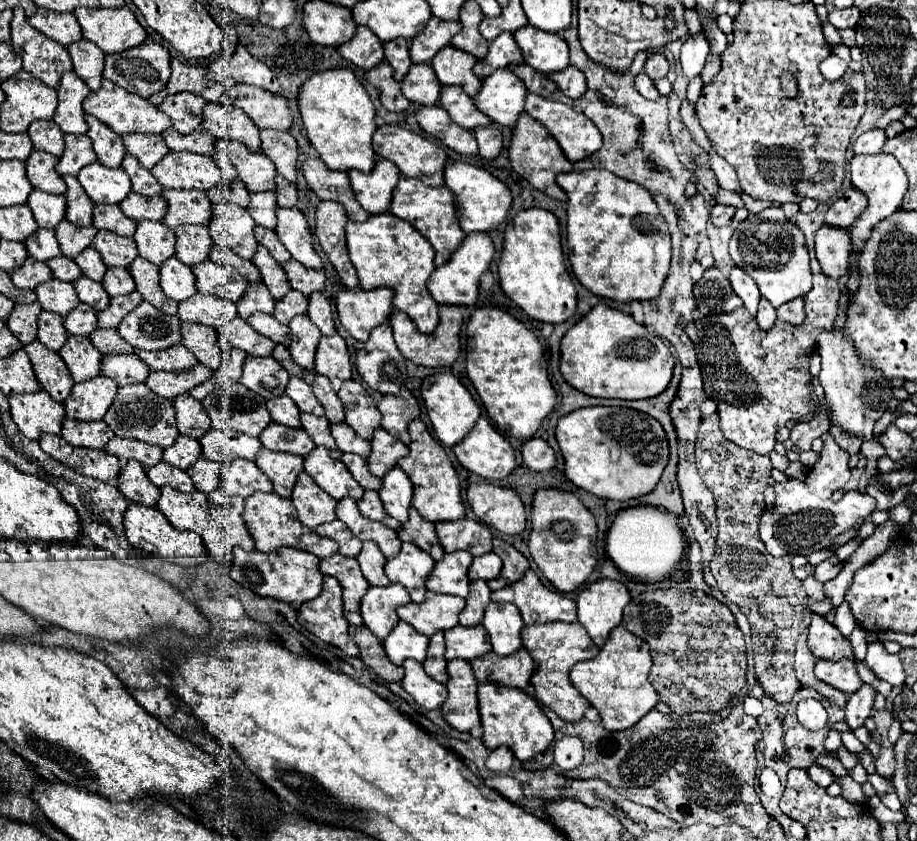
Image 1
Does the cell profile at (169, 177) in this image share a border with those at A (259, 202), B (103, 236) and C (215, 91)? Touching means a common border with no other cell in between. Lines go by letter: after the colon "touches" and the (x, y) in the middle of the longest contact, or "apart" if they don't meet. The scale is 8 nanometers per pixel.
A: apart
B: apart
C: apart

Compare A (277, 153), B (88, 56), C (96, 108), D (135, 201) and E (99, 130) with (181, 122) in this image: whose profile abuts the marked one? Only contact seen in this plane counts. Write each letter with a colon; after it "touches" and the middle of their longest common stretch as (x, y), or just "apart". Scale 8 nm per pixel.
A: apart
B: apart
C: touches (164, 114)
D: apart
E: apart

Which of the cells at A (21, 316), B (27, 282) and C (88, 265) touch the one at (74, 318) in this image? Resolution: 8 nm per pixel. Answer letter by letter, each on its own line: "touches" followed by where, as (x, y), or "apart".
A: apart
B: apart
C: apart

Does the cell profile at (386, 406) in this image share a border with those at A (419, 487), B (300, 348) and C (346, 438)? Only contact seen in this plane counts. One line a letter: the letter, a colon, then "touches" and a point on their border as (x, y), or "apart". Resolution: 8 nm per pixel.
A: touches (407, 429)
B: apart
C: apart

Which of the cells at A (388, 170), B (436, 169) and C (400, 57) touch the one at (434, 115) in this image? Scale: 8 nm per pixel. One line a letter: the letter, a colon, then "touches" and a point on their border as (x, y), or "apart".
A: apart
B: touches (434, 140)
C: apart

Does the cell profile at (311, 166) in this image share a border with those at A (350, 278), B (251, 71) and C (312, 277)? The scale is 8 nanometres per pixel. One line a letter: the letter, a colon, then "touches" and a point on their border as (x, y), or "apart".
A: touches (340, 204)
B: apart
C: apart

